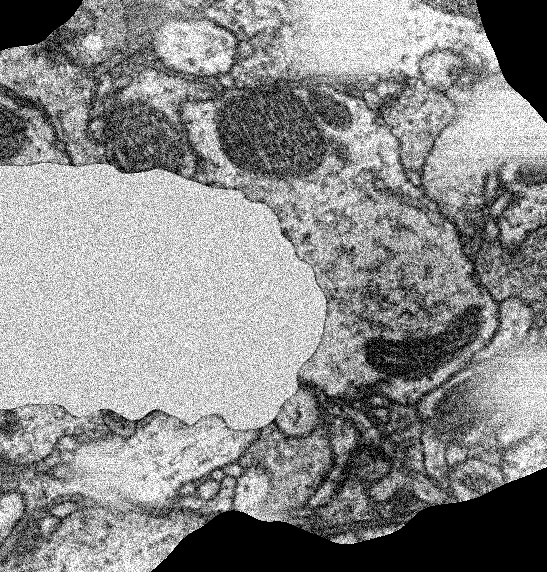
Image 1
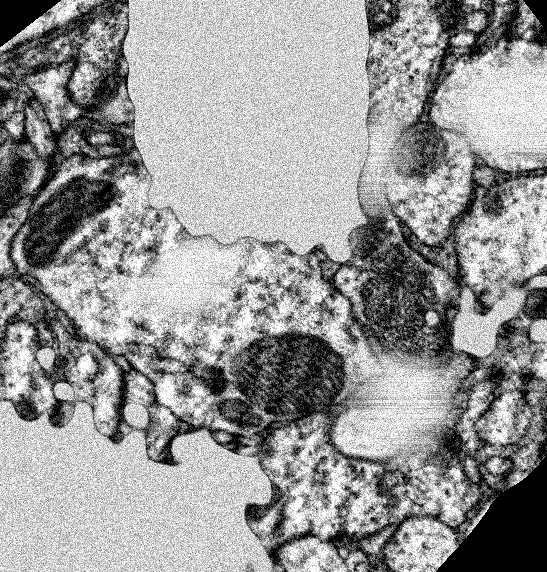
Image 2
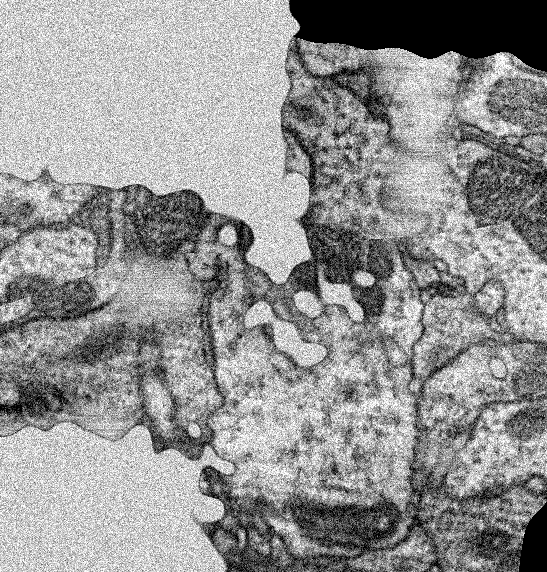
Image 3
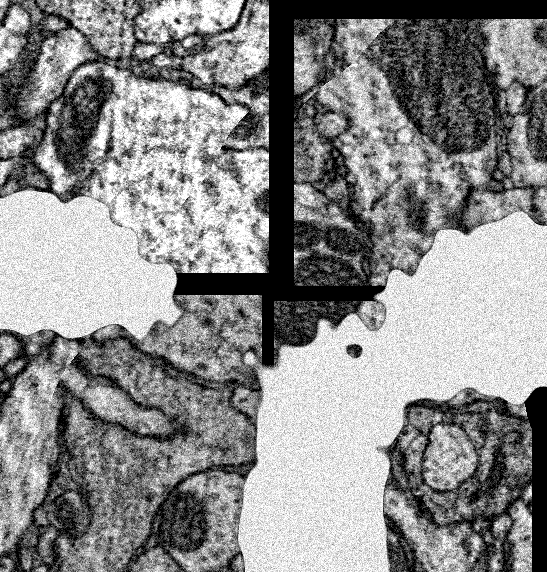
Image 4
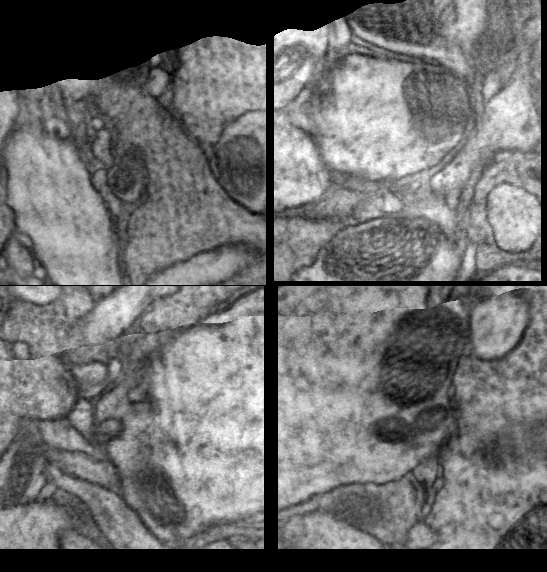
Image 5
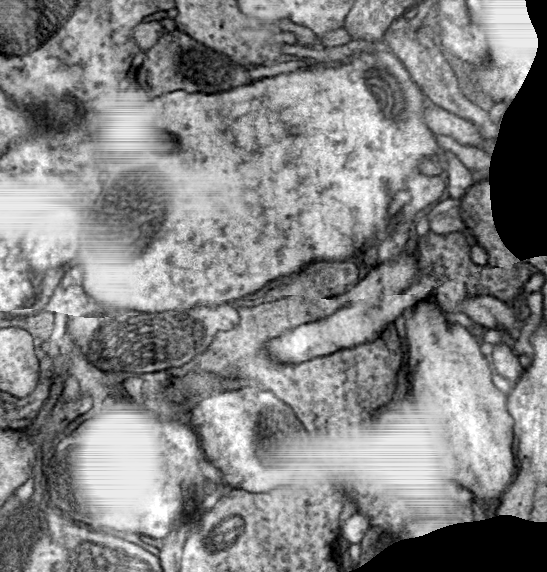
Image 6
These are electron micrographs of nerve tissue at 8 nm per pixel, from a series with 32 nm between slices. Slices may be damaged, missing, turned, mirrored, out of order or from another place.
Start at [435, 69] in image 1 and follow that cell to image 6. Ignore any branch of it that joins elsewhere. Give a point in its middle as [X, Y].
[148, 34]

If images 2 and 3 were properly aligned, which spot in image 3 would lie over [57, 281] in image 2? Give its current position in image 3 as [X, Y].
[395, 486]

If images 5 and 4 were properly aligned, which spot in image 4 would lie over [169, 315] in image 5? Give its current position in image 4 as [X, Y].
[104, 355]

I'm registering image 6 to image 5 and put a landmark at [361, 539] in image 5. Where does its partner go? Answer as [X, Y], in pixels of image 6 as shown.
[204, 36]

